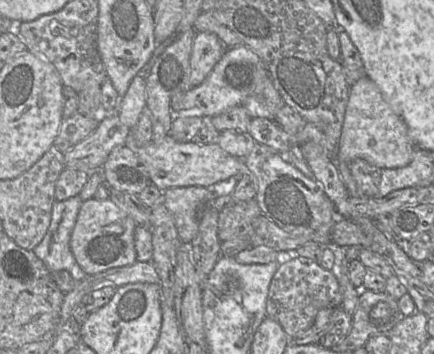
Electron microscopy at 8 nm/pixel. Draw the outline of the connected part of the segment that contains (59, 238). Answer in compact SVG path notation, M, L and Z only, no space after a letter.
M78 196L56 200L52 207L51 223L43 240L33 249L50 271L65 270L75 281L87 277L76 261L70 239L83 201Z

